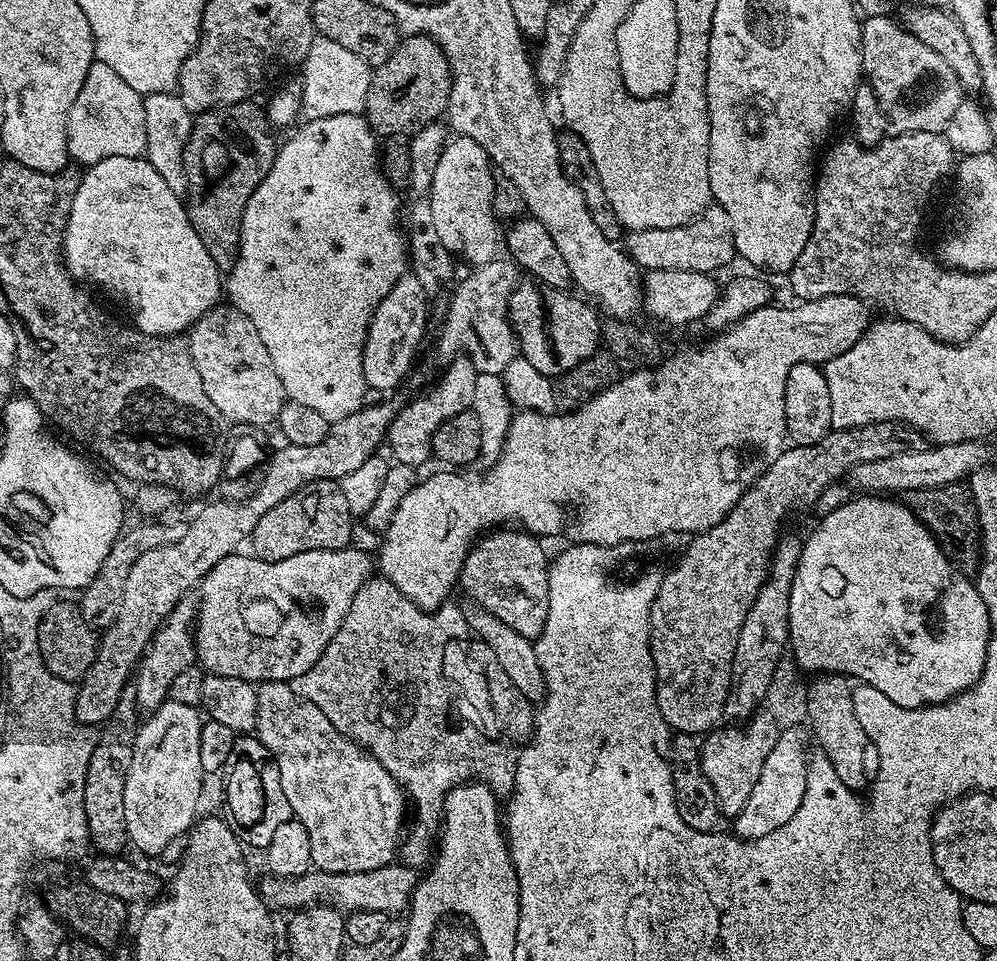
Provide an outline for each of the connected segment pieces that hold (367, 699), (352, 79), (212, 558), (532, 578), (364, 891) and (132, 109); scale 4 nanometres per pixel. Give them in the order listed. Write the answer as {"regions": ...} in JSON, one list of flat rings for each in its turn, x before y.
{"regions":[[[370,578,358,590,358,594,354,594,354,602,350,602,350,610,346,614,346,618,342,622,338,634,334,634,334,638,330,638,330,646,326,646,326,650,322,650,322,658,318,658,318,662,314,662,314,666,310,666,310,670,306,670,306,674,302,674,290,682,292,689,302,698,314,702,314,706,318,706,318,710,322,710,322,714,326,714,326,718,330,718,330,722,334,722,334,726,343,736,348,737,349,740,355,740,361,748,367,748,374,758,378,758,382,761,385,770,387,770,387,772,399,782,400,787,404,789,411,807,412,804,416,807,416,821,413,822,412,829,410,829,410,824,406,835,403,837,402,856,405,861,411,862,416,866,420,866,420,863,424,860,424,855,428,852,428,832,433,831,432,833,435,833,437,831,444,814,444,799,448,796,448,792,451,788,456,788,460,784,476,781,481,784,487,784,489,790,495,792,497,797,504,798,511,793,512,787,514,786,514,774,516,773,516,761,510,758,510,756,508,760,506,753,498,753,496,760,494,757,488,756,488,740,483,736,485,733,481,731,479,727,464,726,468,728,452,728,451,722,448,721,448,704,444,701,444,688,446,692,446,681,444,678,444,655,446,654,446,646,451,640,462,640,469,635,468,623,462,614,460,604,456,602,454,602,454,604,452,603,453,602,445,602,440,605,438,610,425,610,419,608,414,602,407,600,398,590,398,586,394,586,388,580,383,578]],[[317,35,304,59,303,72,300,116,304,120,316,120,319,116,357,111,358,94,370,90,373,69,362,58,358,58,358,54,346,50,346,46,338,46,338,42]],[[387,402,369,404,335,421,329,427,326,438,315,446,285,443,284,448,267,457,264,478,252,497,240,503,216,498,213,504,206,505,197,514,196,521,188,524,186,534,178,542,158,546,158,550,146,550,146,554,134,562,118,614,110,627,103,629,94,662,76,688,76,719,85,726,107,724,114,714,114,706,118,706,118,698,122,698,122,690,129,687,149,642,181,598,189,595,204,575,222,562,222,558,233,555,239,549,236,547,251,537,254,526,258,526,258,518,262,518,262,514,269,512,273,506,278,506,282,498,290,498,290,494,302,490,302,486,310,486,310,482,339,482,346,474,358,470,366,458,377,455,388,439,388,428,397,411,397,405]],[[516,526,489,531,477,539,458,581,471,603,482,606,482,610,488,610,494,618,506,622,510,630,518,630,518,634,530,641,542,634,546,614,550,614,550,556,540,544,543,543,531,532]],[[393,862,386,865,385,868,369,872,310,870,305,876,295,876,289,880,281,880,279,876,274,875,269,875,267,879,259,881,258,887,265,904,272,910,277,910,276,908,299,910,317,904,326,904,335,906,348,914,362,910,400,914,400,911,403,913,411,905,412,892,418,883,418,872,415,867,409,866,407,863]],[[93,59,90,70,86,74,86,82,82,82,82,90,78,90,78,98,74,98,74,106,68,119,68,154,73,161,83,166,97,164,100,160,121,156,122,158,143,157,146,146,146,110,144,97,134,91,119,74,110,70,106,62]]]}

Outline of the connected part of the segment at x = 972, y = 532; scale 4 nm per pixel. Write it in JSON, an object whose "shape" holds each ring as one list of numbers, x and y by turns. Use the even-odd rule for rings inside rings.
{"shape":[[959,482,947,484,937,488,923,488,922,490,910,490,906,494,908,509,916,515,932,532,932,536,940,543,948,559,953,561,957,568,965,574,975,573,981,562,980,545,980,519,976,513,976,503,972,497,971,487,967,483]]}

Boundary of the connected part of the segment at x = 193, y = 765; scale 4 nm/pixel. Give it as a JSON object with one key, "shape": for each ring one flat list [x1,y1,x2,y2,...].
{"shape":[[167,699,152,716,141,723,134,742,134,758,130,762,130,774,126,774,126,830,128,843,134,849,156,856,164,852,180,835,187,833,198,819,196,811,200,808,200,795,204,792,206,774,202,770,200,753,202,712,199,707,182,706,182,702]]}

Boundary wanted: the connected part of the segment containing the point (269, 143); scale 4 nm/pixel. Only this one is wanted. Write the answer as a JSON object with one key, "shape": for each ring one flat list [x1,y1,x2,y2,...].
{"shape":[[251,99,239,100,236,104,226,104,211,108,209,112,199,113,192,121,192,133,186,142,184,151,184,169,188,179,188,195,186,207,188,217,198,234,202,238,202,246,214,258,214,266,221,273,231,272,238,262,240,253,240,223,246,210,246,202,250,202,250,194,254,194,256,187,266,178,272,169,272,163,278,151,278,140,272,137,273,125,268,122,268,113]]}

